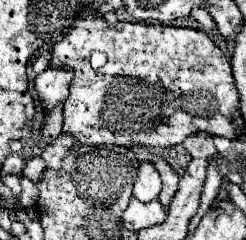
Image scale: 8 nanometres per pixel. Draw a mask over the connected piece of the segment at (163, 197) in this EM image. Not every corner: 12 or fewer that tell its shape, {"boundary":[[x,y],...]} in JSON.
{"boundary":[[152,155],[160,177],[162,193],[158,199],[168,209],[180,177],[162,157]]}

